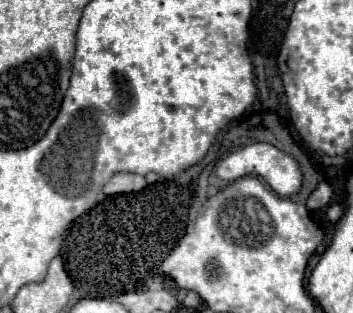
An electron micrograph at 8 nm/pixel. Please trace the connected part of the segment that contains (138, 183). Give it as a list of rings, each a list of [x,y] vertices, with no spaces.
[[[119,172],[115,174],[103,188],[105,194],[131,194],[131,192],[141,192],[147,186],[145,176],[131,174],[131,172]]]

